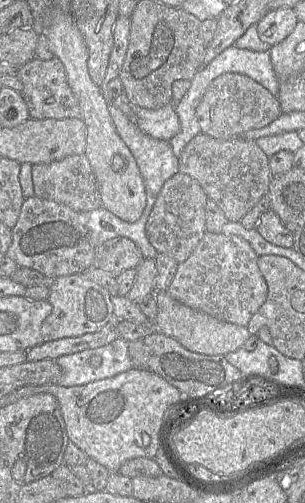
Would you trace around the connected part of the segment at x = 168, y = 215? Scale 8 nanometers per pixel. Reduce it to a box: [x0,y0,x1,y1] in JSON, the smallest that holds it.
[146,172,208,263]

